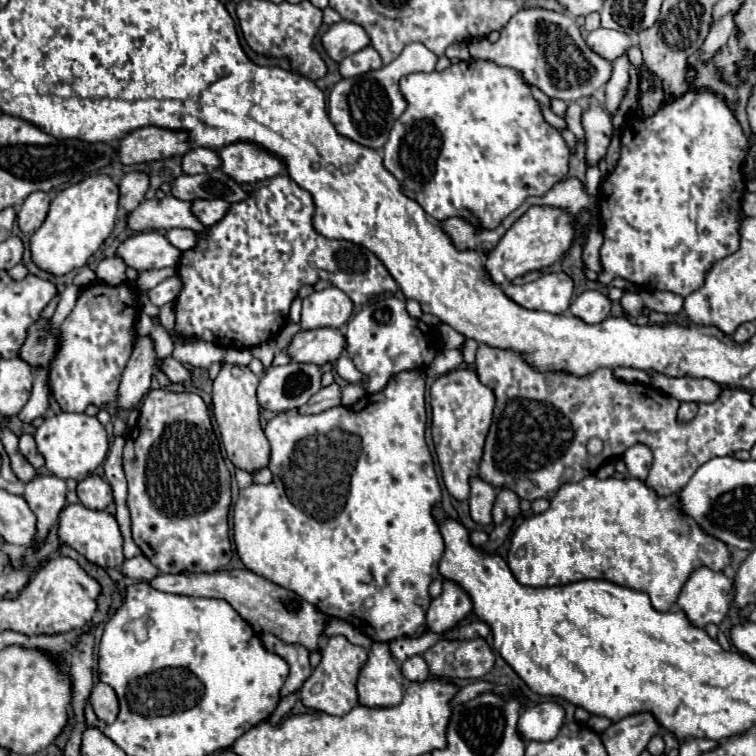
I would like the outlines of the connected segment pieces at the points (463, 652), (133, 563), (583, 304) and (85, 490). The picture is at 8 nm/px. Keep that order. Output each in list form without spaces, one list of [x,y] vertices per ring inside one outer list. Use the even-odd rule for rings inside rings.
[[[483,638],[439,640],[423,658],[427,660],[431,674],[453,680],[481,678],[495,664],[495,654]]]
[[[143,554],[135,556],[131,560],[125,560],[121,566],[121,572],[123,572],[123,576],[127,576],[131,580],[145,580],[145,582],[151,582],[155,576],[161,574]]]
[[[585,290],[571,304],[573,316],[579,316],[579,320],[583,320],[585,324],[599,324],[599,322],[603,322],[609,316],[609,310],[611,310],[609,298],[603,296],[601,292],[595,292],[595,290]]]
[[[89,474],[87,478],[77,482],[77,496],[83,506],[93,510],[105,510],[107,504],[113,502],[111,486],[97,474]]]

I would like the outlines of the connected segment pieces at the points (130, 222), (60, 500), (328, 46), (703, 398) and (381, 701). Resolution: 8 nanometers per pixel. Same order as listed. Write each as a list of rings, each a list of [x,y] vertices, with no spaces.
[[[165,196],[163,200],[151,198],[141,202],[127,218],[127,226],[135,232],[153,228],[153,230],[169,230],[169,228],[191,228],[195,232],[203,230],[199,218],[191,212],[191,202],[177,200],[173,196]]]
[[[37,476],[29,484],[25,484],[23,498],[37,516],[37,536],[35,542],[31,544],[33,548],[41,548],[45,544],[51,526],[57,524],[59,512],[67,506],[65,492],[67,486],[57,476]]]
[[[345,20],[329,26],[329,30],[323,34],[323,46],[335,62],[341,62],[343,58],[367,48],[369,44],[371,42],[367,32],[359,24]]]
[[[647,372],[647,376],[651,378],[651,384],[655,388],[663,390],[671,398],[677,398],[679,402],[697,402],[697,404],[713,402],[721,392],[721,386],[707,378],[695,378],[695,376],[671,378],[663,376],[661,372]]]
[[[373,642],[357,682],[359,704],[371,708],[397,706],[403,698],[403,682],[405,678],[389,650],[389,644]]]

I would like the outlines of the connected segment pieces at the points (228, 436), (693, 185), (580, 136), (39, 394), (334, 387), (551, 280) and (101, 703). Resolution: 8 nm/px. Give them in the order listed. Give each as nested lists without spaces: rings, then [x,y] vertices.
[[[225,364],[213,382],[213,414],[223,438],[229,460],[247,472],[267,466],[269,462],[269,442],[259,426],[259,404],[257,404],[257,382],[259,378],[247,366]]]
[[[687,92],[667,104],[663,104],[651,118],[639,118],[631,116],[627,126],[623,126],[621,132],[621,158],[615,166],[615,170],[603,180],[599,190],[599,218],[601,218],[601,232],[603,232],[603,246],[599,250],[601,262],[603,262],[603,274],[599,274],[601,284],[611,284],[613,278],[625,278],[631,284],[643,288],[643,290],[667,290],[679,296],[689,296],[693,290],[697,290],[703,284],[705,272],[715,260],[721,260],[729,254],[735,254],[739,250],[739,226],[741,226],[741,198],[745,192],[745,178],[743,178],[743,162],[749,152],[749,142],[733,116],[733,112],[727,108],[727,104],[709,94],[709,92]]]
[[[575,102],[569,104],[565,122],[567,122],[569,130],[577,136],[577,140],[579,140],[581,144],[585,144],[585,132],[583,132],[583,126],[581,126],[581,112],[583,112],[583,108],[581,108],[579,104],[575,104]]]
[[[39,382],[39,384],[41,384],[39,390],[33,390],[33,396],[27,402],[27,408],[23,408],[19,414],[21,422],[31,422],[31,420],[43,416],[45,410],[49,408],[49,390],[43,382]]]
[[[331,384],[323,390],[319,390],[315,396],[311,396],[311,400],[307,404],[303,404],[299,408],[299,412],[303,414],[317,414],[317,412],[323,412],[323,410],[329,410],[333,406],[339,406],[341,404],[341,388],[339,384]]]
[[[551,272],[529,284],[505,284],[503,292],[507,298],[515,300],[523,308],[563,314],[571,304],[573,280],[563,272]]]
[[[97,682],[93,688],[91,688],[91,706],[99,718],[101,724],[111,724],[115,718],[117,718],[117,712],[119,712],[119,704],[117,704],[117,696],[115,696],[115,690],[103,682]]]

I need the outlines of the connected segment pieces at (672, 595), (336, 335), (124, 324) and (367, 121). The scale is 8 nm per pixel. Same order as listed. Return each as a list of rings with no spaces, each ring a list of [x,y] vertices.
[[[587,476],[581,482],[563,484],[547,512],[529,516],[517,526],[507,552],[507,564],[515,580],[523,586],[561,586],[585,578],[609,580],[649,594],[653,608],[667,612],[675,604],[691,570],[707,566],[721,572],[729,564],[729,550],[721,540],[707,536],[679,510],[677,494],[659,498],[651,488],[635,478],[601,480],[597,476]]]
[[[317,328],[317,330],[301,330],[291,340],[287,348],[291,360],[295,362],[311,362],[323,366],[327,362],[337,362],[347,348],[345,334],[337,328]]]
[[[93,282],[81,290],[77,306],[59,328],[61,348],[49,374],[51,394],[63,412],[85,412],[89,404],[101,406],[115,400],[123,368],[133,350],[133,324],[139,310],[135,288],[127,282],[119,286]]]
[[[415,42],[405,46],[405,50],[387,66],[355,76],[345,78],[335,84],[335,88],[329,94],[329,118],[339,134],[367,146],[373,150],[379,150],[391,132],[393,122],[401,116],[407,102],[399,92],[399,78],[409,76],[413,72],[433,72],[437,64],[437,56],[425,48],[423,44]]]

